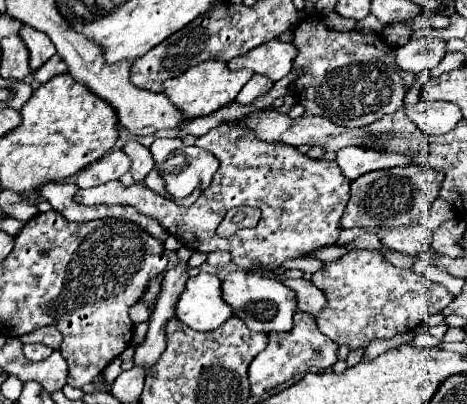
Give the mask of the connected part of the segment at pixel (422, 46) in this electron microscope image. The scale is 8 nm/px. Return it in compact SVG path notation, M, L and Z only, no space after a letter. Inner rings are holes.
M422 37L422 39L410 39L406 45L398 47L396 51L396 63L404 71L420 73L420 71L432 71L448 53L444 39L434 37Z

